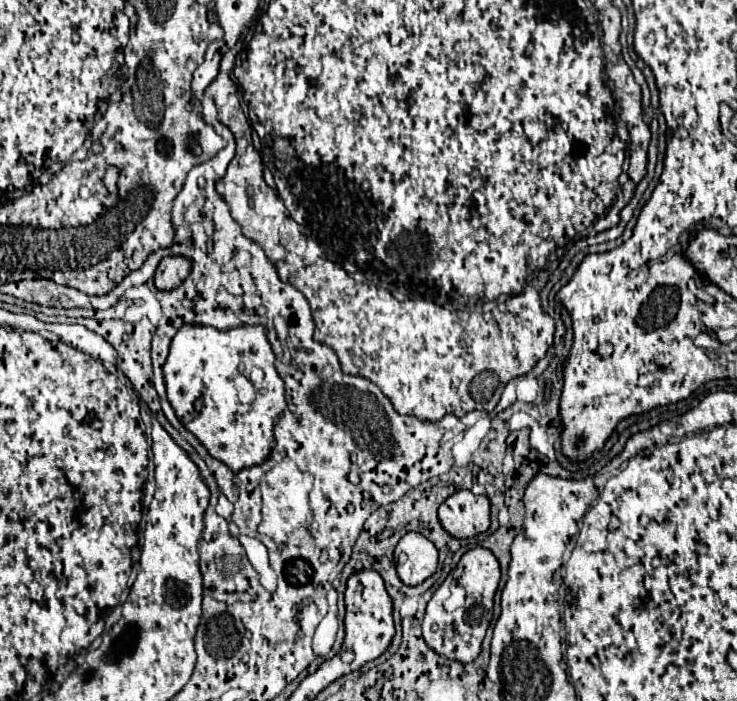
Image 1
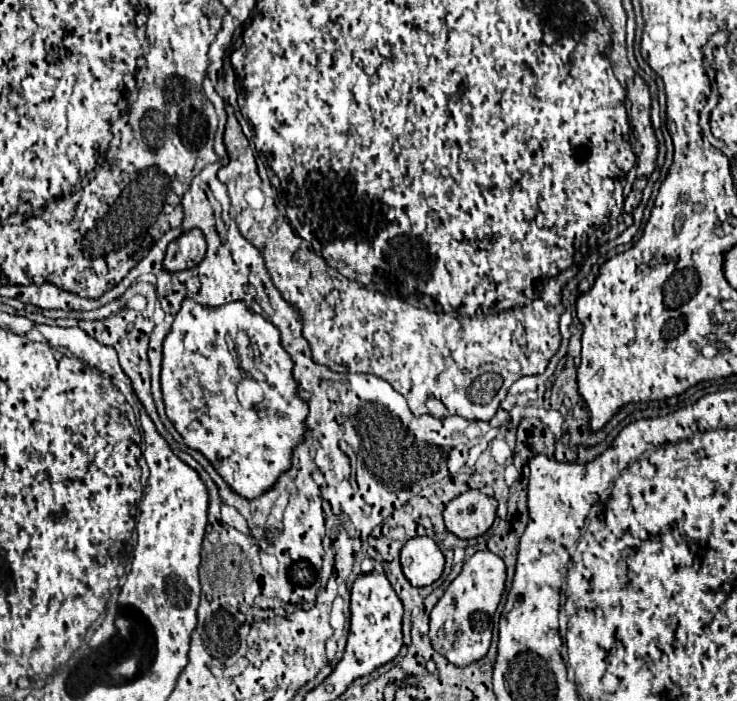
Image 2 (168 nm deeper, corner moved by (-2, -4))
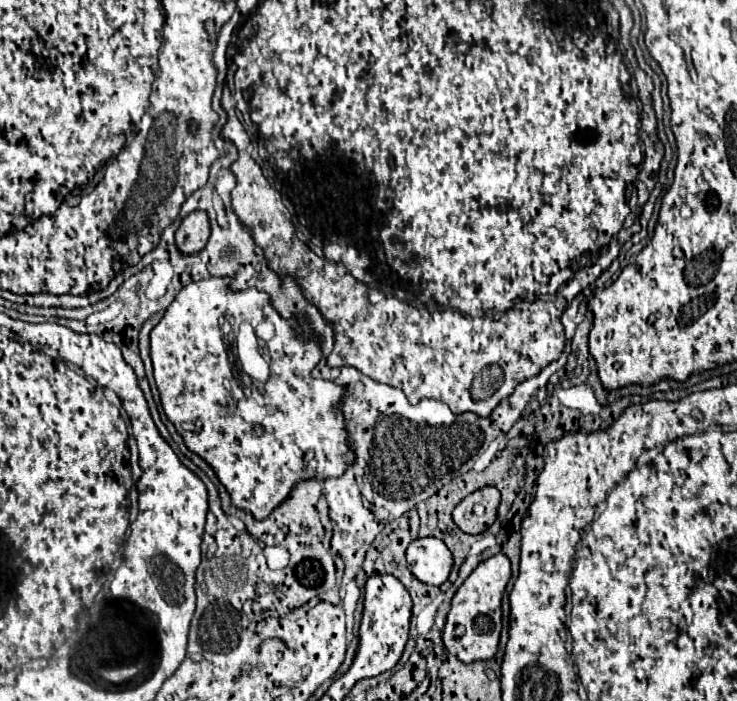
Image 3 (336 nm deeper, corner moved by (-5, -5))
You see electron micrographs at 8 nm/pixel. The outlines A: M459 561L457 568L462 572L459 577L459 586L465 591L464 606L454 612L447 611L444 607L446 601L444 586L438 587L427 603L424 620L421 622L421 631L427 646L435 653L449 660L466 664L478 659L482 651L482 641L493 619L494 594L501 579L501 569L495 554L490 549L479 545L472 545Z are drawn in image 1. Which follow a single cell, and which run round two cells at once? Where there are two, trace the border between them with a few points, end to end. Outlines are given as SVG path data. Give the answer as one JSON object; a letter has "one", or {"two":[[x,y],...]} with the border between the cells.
{"A":"one"}

